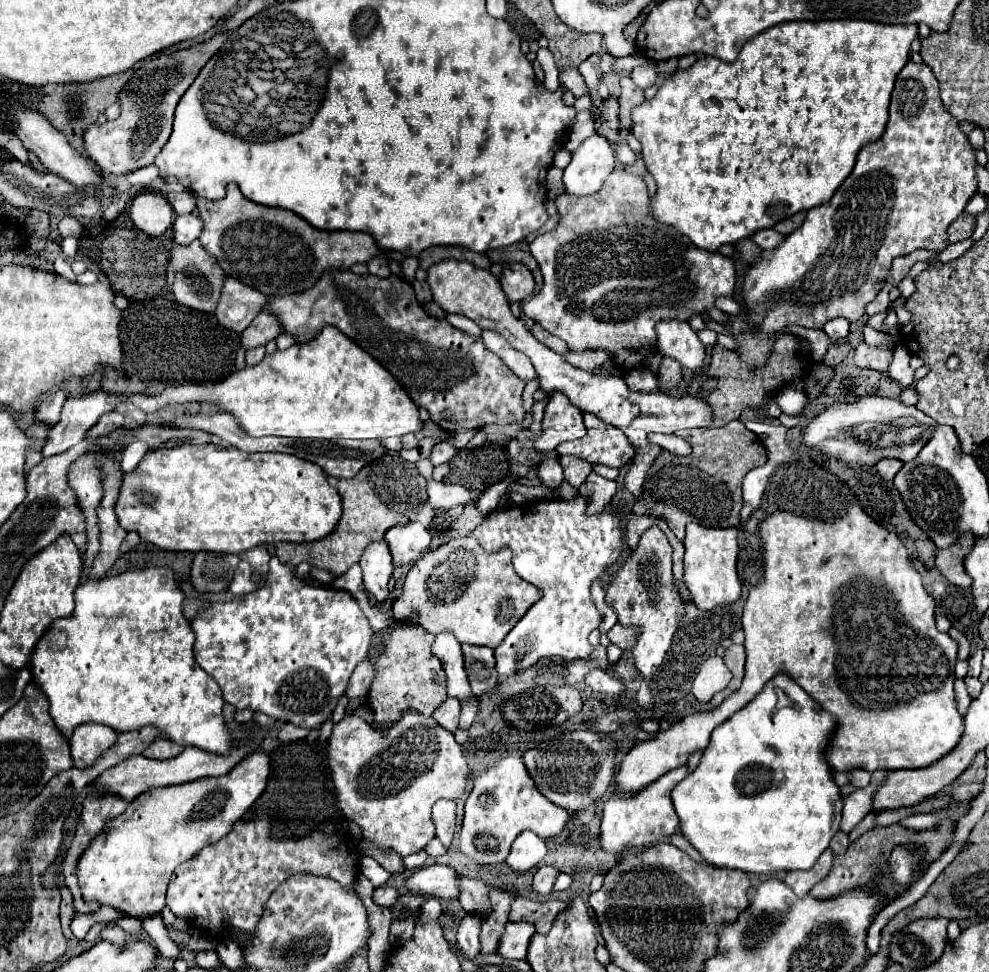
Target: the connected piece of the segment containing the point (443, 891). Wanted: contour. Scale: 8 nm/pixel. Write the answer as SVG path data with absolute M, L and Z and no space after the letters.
M429 865L407 879L407 889L415 895L455 901L459 895L457 873L447 865Z

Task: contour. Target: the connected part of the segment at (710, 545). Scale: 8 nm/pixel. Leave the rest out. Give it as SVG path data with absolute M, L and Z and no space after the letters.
M695 523L687 525L687 535L683 540L684 583L691 593L691 601L703 611L723 603L733 603L741 597L741 581L735 567L739 555L738 532L736 527L703 527Z

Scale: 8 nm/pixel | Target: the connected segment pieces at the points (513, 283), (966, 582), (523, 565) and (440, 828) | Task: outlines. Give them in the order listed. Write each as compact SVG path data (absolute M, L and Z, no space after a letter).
M523 263L505 265L499 281L501 281L501 287L503 287L503 291L505 291L505 295L509 297L511 303L527 299L533 293L533 287L535 287L533 275Z
M963 533L963 537L959 537L955 545L949 545L947 549L939 549L937 561L935 561L941 575L953 585L959 585L963 589L971 587L971 579L963 569L963 557L971 551L971 547L973 547L973 535Z
M583 497L569 501L539 501L509 511L493 511L473 531L473 537L485 551L509 547L519 577L533 583L543 593L495 649L499 677L527 669L543 657L587 659L593 651L587 635L599 625L601 615L591 601L589 587L617 561L623 549L623 537L611 505L607 511L593 517L585 513L585 507L587 501Z
M445 799L437 801L433 805L433 823L439 841L449 847L455 831L455 801L445 801Z

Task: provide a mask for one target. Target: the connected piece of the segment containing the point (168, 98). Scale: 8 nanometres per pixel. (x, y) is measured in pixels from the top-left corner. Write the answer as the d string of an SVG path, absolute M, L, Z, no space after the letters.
M219 31L205 43L197 43L179 51L165 49L135 65L131 81L127 81L117 97L121 115L115 121L107 121L103 125L89 125L85 131L85 149L89 157L103 169L103 173L123 175L153 163L155 155L171 135L173 113L179 99L191 87L199 75L199 69L203 69L203 65L221 49L229 35L231 31Z

